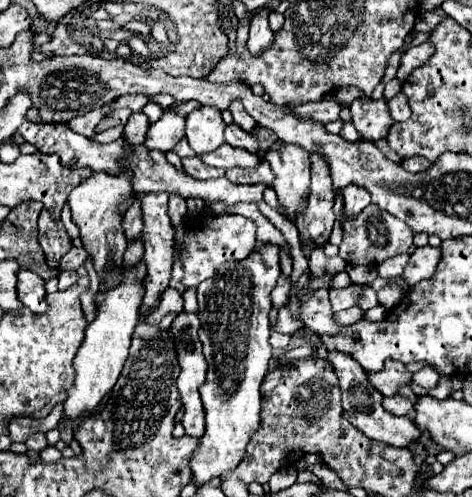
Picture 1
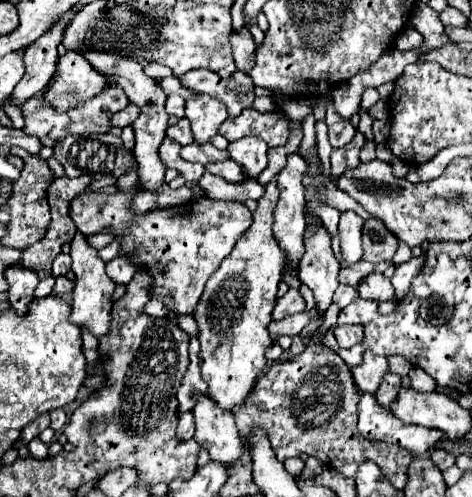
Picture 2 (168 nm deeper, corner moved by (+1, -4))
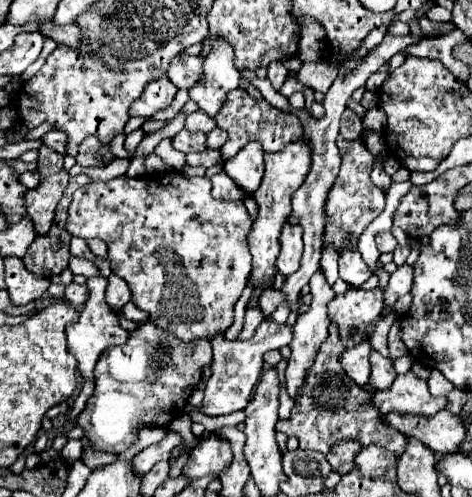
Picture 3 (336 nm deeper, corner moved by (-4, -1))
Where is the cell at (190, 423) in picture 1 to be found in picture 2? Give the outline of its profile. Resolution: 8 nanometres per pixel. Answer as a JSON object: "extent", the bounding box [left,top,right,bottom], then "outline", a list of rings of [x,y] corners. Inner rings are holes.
{"extent":[192,392,242,462],"outline":[[[192,392],[196,406],[192,408],[196,434],[194,440],[208,450],[210,458],[216,462],[234,462],[242,454],[242,442],[232,414],[220,414],[214,402],[200,392]]]}

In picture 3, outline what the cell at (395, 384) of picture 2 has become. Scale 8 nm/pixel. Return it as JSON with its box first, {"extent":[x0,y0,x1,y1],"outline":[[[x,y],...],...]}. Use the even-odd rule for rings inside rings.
{"extent":[369,349,397,389],"outline":[[[371,349],[371,353],[369,353],[369,363],[371,363],[369,385],[373,389],[385,389],[397,377],[397,373],[393,369],[393,361],[383,357],[383,355],[379,355],[375,349]]]}

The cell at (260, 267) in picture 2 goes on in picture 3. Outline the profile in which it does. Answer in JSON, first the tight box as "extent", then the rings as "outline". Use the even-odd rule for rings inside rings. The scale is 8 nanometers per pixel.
{"extent":[249,141,311,287],"outline":[[[297,141],[297,143],[289,143],[285,145],[281,151],[277,153],[267,153],[265,155],[265,175],[263,175],[263,183],[261,187],[255,191],[253,199],[259,207],[259,215],[253,223],[253,229],[249,233],[249,249],[253,255],[253,271],[251,271],[251,281],[257,287],[259,283],[273,283],[273,275],[277,271],[273,271],[273,263],[279,255],[279,235],[281,229],[285,225],[285,221],[291,215],[291,195],[303,185],[307,173],[311,167],[311,149],[307,143]]]}

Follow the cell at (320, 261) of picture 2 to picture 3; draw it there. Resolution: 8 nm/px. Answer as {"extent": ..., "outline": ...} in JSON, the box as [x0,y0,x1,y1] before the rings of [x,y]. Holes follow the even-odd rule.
{"extent":[285,271,335,401],"outline":[[[317,271],[313,277],[311,277],[311,305],[309,305],[309,311],[307,313],[301,313],[297,317],[297,323],[293,325],[293,341],[289,343],[291,347],[291,357],[287,361],[287,369],[285,369],[285,389],[289,393],[289,397],[295,401],[299,395],[301,395],[301,385],[303,385],[303,379],[307,375],[307,369],[313,365],[313,359],[317,355],[317,347],[321,347],[321,341],[325,341],[325,335],[327,335],[327,327],[331,323],[329,315],[327,315],[327,303],[335,297],[331,285],[327,285],[325,281],[325,275],[323,271]]]}

